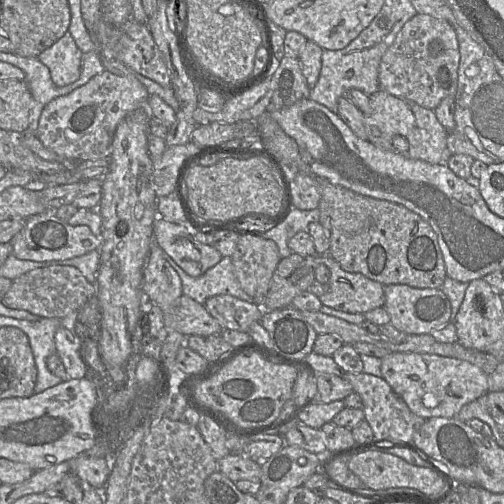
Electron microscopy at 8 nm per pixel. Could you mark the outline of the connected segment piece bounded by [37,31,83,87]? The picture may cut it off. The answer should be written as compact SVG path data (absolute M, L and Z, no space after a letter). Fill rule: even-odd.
M67 31L63 37L44 50L37 58L49 68L54 84L62 87L79 79L82 55L83 52Z

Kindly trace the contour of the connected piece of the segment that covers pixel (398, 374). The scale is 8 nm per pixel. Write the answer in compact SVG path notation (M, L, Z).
M391 352L381 359L381 374L410 410L424 419L456 417L465 404L489 391L487 372L468 361L437 354Z

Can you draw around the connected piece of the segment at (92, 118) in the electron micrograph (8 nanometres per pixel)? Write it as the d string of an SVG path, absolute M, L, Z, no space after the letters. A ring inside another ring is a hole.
M107 70L91 78L71 93L49 102L42 111L35 135L42 144L70 161L89 161L109 158L118 124L131 112L147 104L149 92L135 75L117 76Z

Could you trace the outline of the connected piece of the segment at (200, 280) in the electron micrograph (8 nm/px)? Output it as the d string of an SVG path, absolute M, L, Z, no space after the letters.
M165 252L164 259L179 275L183 294L202 305L205 304L208 298L216 295L231 295L247 302L253 302L253 298L240 287L234 275L232 258L230 256L222 257L219 263L198 277L188 275Z

